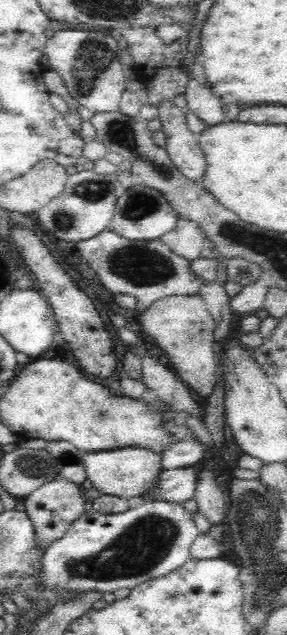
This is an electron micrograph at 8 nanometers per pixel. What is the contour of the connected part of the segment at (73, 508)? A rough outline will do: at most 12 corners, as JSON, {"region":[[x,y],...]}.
{"region":[[49,481],[24,497],[41,542],[84,513],[78,484]]}

